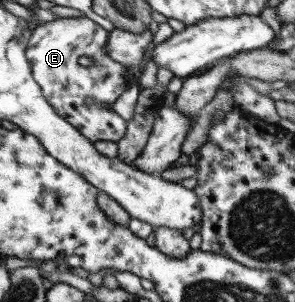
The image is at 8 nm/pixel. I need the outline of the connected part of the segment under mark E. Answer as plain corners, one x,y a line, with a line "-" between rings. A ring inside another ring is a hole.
57,17
50,22
32,27
25,50
32,75
45,100
55,112
64,117
91,142
107,140
118,143
127,130
127,121
117,114
111,105
130,88
125,65
105,53
109,31
89,17
-
80,56
90,56
93,64
81,67
-
91,100
91,105
86,105

